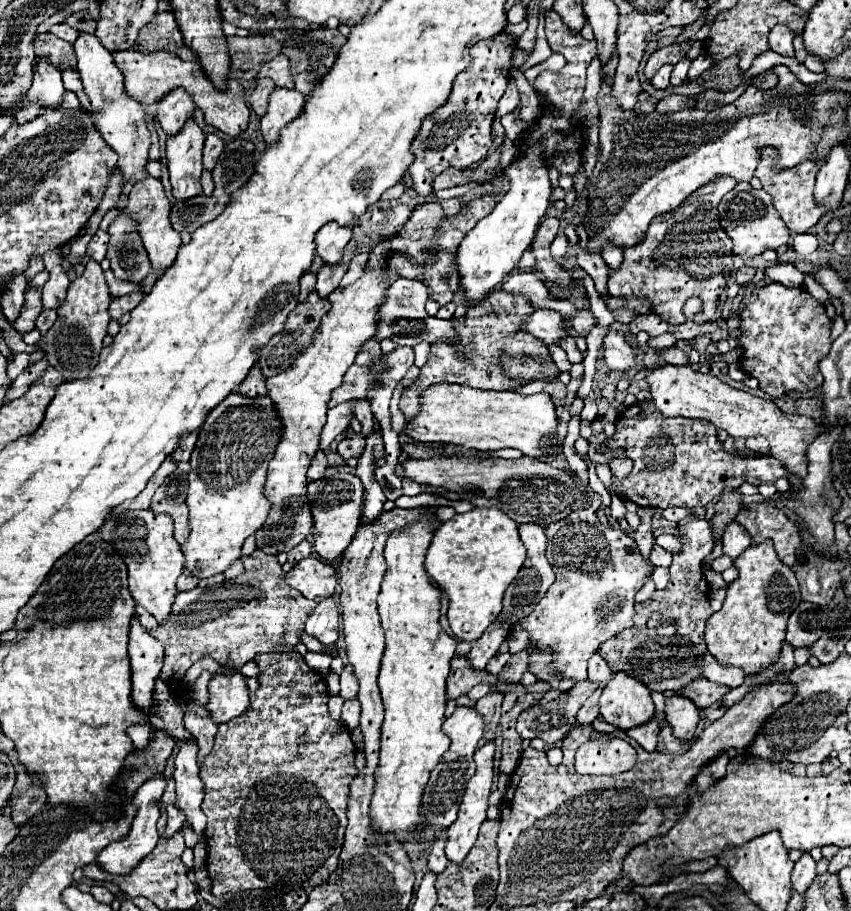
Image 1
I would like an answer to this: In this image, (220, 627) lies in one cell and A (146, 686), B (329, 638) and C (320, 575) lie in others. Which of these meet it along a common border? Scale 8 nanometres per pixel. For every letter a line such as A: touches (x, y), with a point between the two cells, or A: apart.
A: touches (163, 650)
B: touches (309, 616)
C: touches (297, 590)

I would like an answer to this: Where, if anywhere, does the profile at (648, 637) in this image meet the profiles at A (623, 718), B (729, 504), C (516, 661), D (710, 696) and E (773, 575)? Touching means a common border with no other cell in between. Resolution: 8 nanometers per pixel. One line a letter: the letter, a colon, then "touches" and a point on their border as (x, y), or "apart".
A: touches (635, 679)
B: touches (710, 529)
C: apart
D: touches (689, 684)
E: touches (704, 631)

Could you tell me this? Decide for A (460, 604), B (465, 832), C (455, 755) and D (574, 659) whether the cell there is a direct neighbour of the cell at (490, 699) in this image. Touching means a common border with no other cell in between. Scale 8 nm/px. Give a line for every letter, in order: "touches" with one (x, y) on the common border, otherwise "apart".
A: apart
B: touches (486, 741)
C: touches (485, 724)
D: apart

